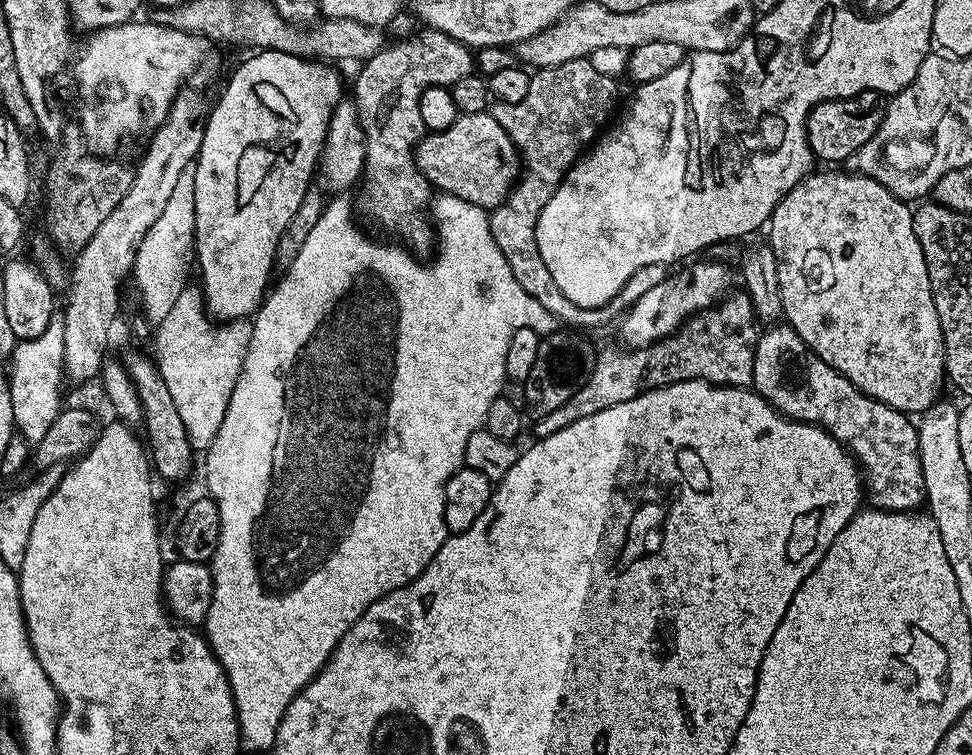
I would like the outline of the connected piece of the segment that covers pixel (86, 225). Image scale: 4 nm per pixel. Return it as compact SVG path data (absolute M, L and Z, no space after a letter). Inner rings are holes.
M61 135L56 153L48 164L48 174L44 178L44 224L48 227L48 236L57 249L65 253L79 254L86 242L98 234L98 226L122 198L136 177L133 165L123 164L120 158L105 158L88 150L79 135Z

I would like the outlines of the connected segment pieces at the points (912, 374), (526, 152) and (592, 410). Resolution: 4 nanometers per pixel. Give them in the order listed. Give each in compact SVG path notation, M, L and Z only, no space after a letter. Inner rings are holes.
M828 170L832 172L813 171L794 185L778 202L772 212L772 219L767 225L767 243L772 245L774 258L778 262L778 290L782 294L783 319L806 342L806 346L818 354L834 370L838 370L858 390L872 396L878 402L890 406L905 414L923 414L941 399L940 387L946 384L944 371L944 339L942 326L938 322L938 310L934 306L934 294L930 286L930 274L926 270L926 258L922 254L922 246L918 246L918 238L912 225L913 209L905 201L900 200L886 186L874 182L874 178L861 176L847 170Z
M585 58L562 62L562 66L539 69L532 76L532 85L522 102L496 102L490 108L493 118L515 142L523 168L512 195L499 208L491 209L494 242L498 242L498 248L502 250L510 270L514 270L514 278L520 283L522 290L538 298L538 302L542 302L542 306L546 306L546 310L550 310L551 316L557 321L562 320L566 323L563 325L575 326L580 330L596 328L607 320L615 321L615 307L583 308L570 302L570 298L566 298L562 290L558 290L558 285L554 283L554 278L550 278L550 270L546 270L546 262L542 262L542 254L538 250L536 223L546 202L550 202L554 190L563 182L572 165L609 123L608 115L616 104L615 82L606 73L599 72L592 63L591 59Z
M733 291L725 295L719 304L697 312L679 330L650 346L615 346L605 352L603 349L596 357L590 378L586 378L570 402L566 402L566 406L558 406L558 410L550 410L550 414L535 421L533 437L558 434L558 430L578 422L578 418L598 414L598 410L618 406L618 402L630 402L630 398L638 398L643 392L665 388L668 384L705 380L707 384L719 384L726 388L748 388L754 374L758 321L747 291L739 291Z

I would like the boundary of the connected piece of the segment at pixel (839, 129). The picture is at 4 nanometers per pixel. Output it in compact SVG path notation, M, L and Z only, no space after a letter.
M859 92L857 96L850 98L838 98L827 100L821 104L815 104L808 113L806 122L806 138L817 161L829 160L829 165L836 166L839 162L846 162L859 148L866 146L870 138L878 130L878 126L884 117L886 100L878 92Z

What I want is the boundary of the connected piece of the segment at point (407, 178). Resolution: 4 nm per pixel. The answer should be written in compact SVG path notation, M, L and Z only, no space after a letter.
M425 27L423 32L424 36L417 40L404 40L401 44L389 43L378 54L363 61L359 65L360 73L356 76L356 96L354 95L356 112L360 116L366 142L364 175L359 185L359 211L361 208L374 223L381 224L384 228L393 228L401 236L399 239L416 254L424 254L420 252L434 244L434 228L426 215L434 199L434 189L416 165L416 146L426 135L420 113L420 99L426 89L450 86L458 82L458 78L466 78L474 72L474 52L471 47L434 28Z

